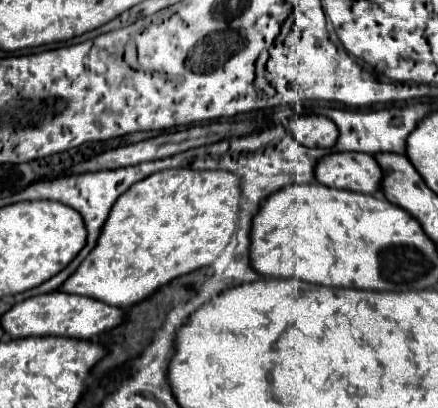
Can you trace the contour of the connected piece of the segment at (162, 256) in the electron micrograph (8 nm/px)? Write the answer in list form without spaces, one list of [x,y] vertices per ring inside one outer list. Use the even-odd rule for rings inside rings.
[[[187,168],[155,172],[117,198],[97,246],[59,290],[129,308],[177,276],[211,267],[223,250],[231,250],[233,256],[225,259],[236,259],[235,224],[242,201],[243,190],[235,174]]]

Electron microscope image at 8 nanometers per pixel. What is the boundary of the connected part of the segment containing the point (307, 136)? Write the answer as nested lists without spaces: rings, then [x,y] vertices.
[[[315,114],[293,116],[289,120],[289,130],[303,146],[309,146],[309,148],[315,148],[315,146],[331,148],[339,136],[337,126],[329,118],[315,116]]]

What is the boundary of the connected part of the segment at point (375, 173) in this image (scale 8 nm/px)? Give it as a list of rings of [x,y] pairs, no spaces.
[[[333,152],[317,162],[315,180],[331,188],[373,194],[379,190],[381,168],[371,154]]]

